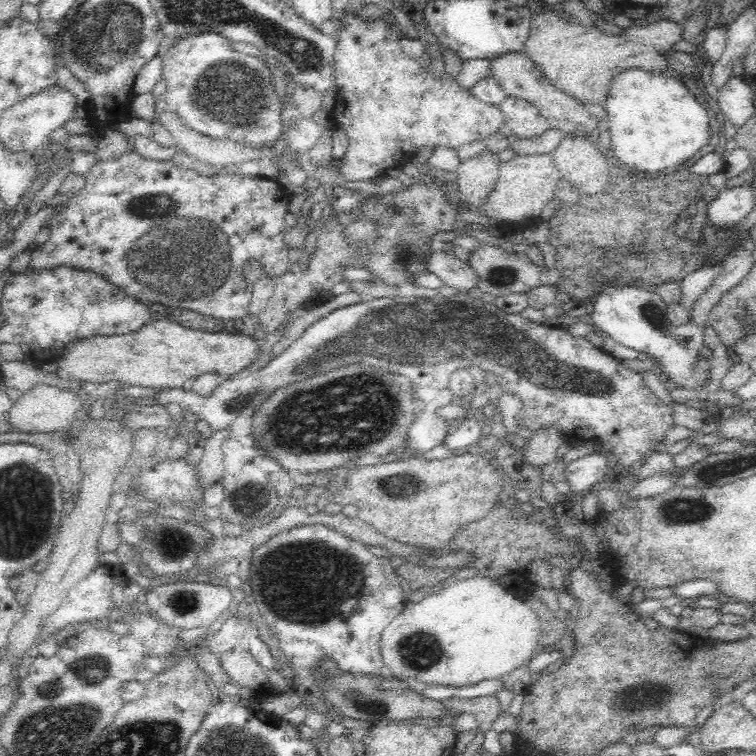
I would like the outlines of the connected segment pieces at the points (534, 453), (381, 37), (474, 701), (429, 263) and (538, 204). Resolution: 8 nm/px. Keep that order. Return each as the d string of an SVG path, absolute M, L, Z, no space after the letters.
M554 427L540 430L532 439L532 443L524 450L524 461L534 468L541 467L557 460L557 450L567 442L564 435L560 435Z
M351 2L345 9L346 20L344 20L344 22L340 21L344 26L335 34L337 43L333 56L335 62L335 69L333 72L333 75L335 76L334 89L338 93L337 96L340 98L338 98L338 104L334 106L334 111L330 112L331 120L334 118L334 120L332 120L334 126L336 128L342 128L346 132L349 141L344 156L340 159L340 166L333 166L328 162L328 167L332 168L342 180L346 180L346 182L372 180L376 176L384 174L389 168L402 168L408 161L416 156L415 154L419 152L420 149L426 146L430 146L431 148L434 148L435 146L448 146L453 149L458 149L460 146L478 138L488 141L491 144L500 134L505 133L505 116L499 105L490 105L480 101L476 96L473 96L470 91L459 86L456 79L453 80L449 76L440 78L433 76L432 73L430 73L429 68L424 66L422 61L414 60L414 58L410 58L401 51L400 41L402 37L394 31L394 26L392 26L388 20L384 20L384 18L364 20L364 18L360 18L360 16L357 16L354 12L351 12L351 10L349 10L350 7L353 7L354 9L354 5Z
M494 694L488 696L478 696L478 698L445 698L441 700L442 705L446 709L456 711L458 713L467 712L475 715L478 726L477 737L483 737L488 728L491 728L494 722L494 716L502 708L498 702L498 698Z
M441 248L438 250L431 249L430 258L426 260L426 270L438 275L446 286L452 286L452 288L456 288L460 292L470 290L470 288L474 288L478 284L478 275L474 273L474 269L470 267L468 262L458 259L453 251L444 252Z
M552 153L515 156L501 163L495 187L479 210L494 220L534 224L540 220L542 208L554 202L558 180L560 172L554 164Z

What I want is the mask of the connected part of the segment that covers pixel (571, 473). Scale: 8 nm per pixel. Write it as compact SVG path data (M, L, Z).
M590 454L578 458L566 466L565 480L569 482L572 493L586 493L609 470L608 460L602 454Z

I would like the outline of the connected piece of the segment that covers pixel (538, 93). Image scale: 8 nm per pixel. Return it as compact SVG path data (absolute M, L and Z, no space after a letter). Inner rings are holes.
M506 52L488 61L490 76L494 77L502 88L505 97L520 98L534 105L549 122L550 127L561 130L565 135L594 138L596 132L592 130L596 130L598 119L588 112L588 107L584 103L553 86L525 52Z

